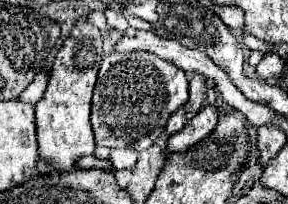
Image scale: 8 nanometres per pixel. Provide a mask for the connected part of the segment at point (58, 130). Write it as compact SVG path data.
M80 16L72 28L72 34L64 40L64 46L56 54L52 74L42 100L36 110L36 138L40 160L52 166L56 172L70 172L76 168L78 158L94 154L96 142L90 124L90 100L102 62L102 36L100 30Z

